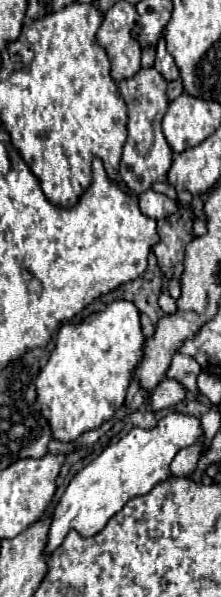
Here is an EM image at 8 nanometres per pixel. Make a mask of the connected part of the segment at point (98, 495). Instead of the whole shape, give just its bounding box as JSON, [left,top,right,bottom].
[45,413,203,557]

